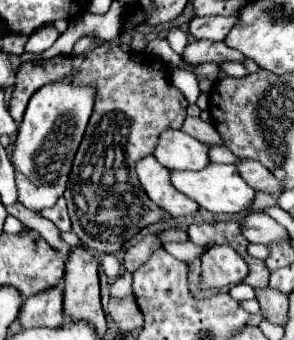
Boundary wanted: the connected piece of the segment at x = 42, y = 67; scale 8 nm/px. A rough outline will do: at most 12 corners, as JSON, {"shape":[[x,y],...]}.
{"shape":[[66,55],[22,63],[8,105],[22,121],[30,97],[42,85],[74,73]]}

